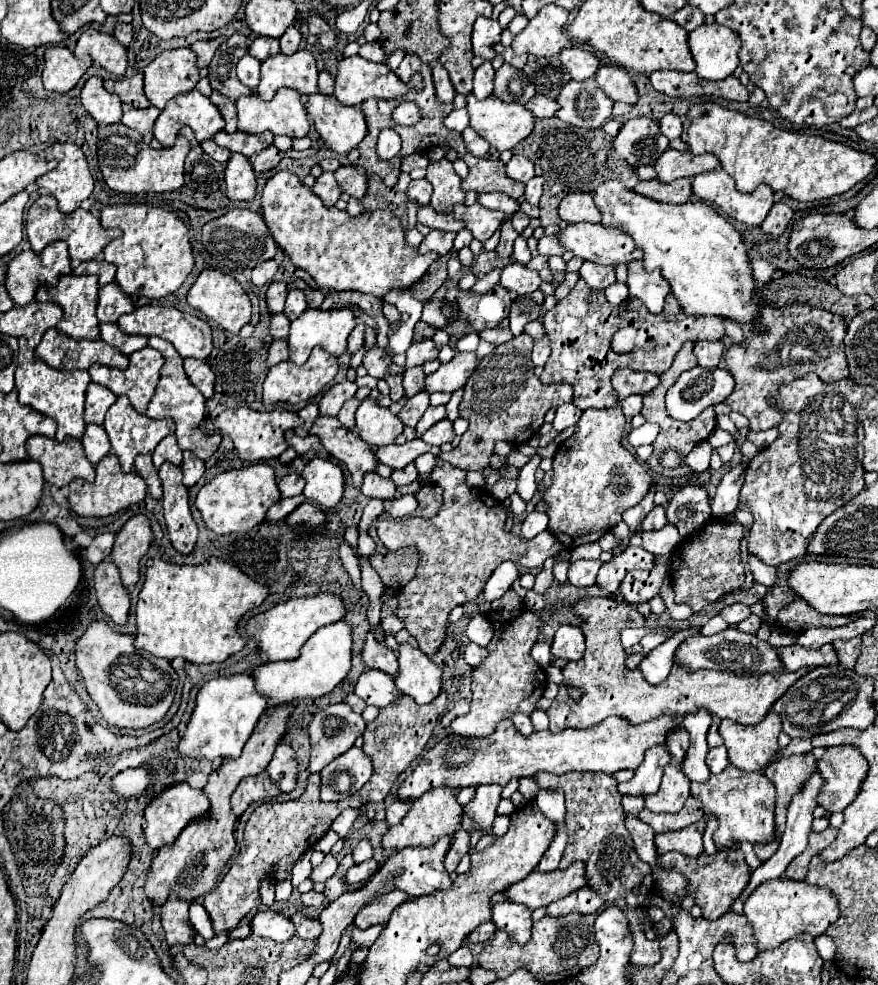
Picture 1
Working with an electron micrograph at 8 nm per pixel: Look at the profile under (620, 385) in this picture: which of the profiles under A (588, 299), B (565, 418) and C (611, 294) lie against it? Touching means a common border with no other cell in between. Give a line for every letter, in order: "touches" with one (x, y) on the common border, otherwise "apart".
A: touches (630, 369)
B: apart
C: apart

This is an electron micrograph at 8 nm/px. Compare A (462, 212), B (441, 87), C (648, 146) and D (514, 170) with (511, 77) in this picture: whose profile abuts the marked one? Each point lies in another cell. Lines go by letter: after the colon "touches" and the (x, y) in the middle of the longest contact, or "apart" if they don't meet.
A: apart
B: apart
C: apart
D: apart

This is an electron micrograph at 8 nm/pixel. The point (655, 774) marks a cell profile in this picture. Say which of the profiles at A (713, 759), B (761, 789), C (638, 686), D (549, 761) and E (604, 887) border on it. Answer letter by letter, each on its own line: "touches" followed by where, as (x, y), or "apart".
A: apart
B: apart
C: apart
D: touches (645, 751)
E: touches (618, 791)

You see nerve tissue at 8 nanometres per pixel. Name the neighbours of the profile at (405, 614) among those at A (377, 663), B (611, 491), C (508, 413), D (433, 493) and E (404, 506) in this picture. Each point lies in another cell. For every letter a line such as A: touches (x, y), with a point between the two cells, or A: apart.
A: apart
B: touches (556, 538)
C: touches (452, 464)
D: touches (440, 506)
E: touches (398, 518)

